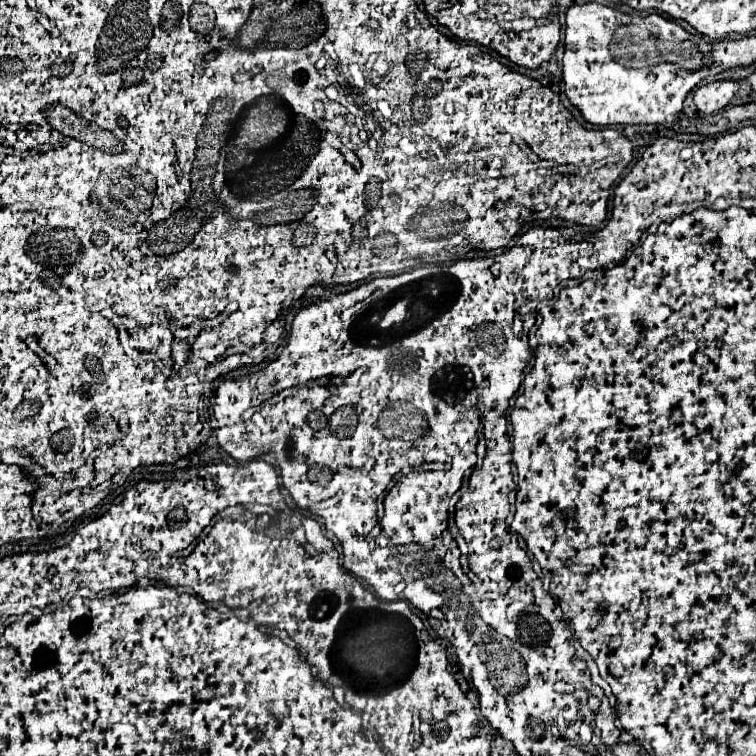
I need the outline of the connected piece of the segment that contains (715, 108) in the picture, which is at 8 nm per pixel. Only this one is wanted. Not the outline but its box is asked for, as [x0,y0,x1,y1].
[694,80,738,114]

